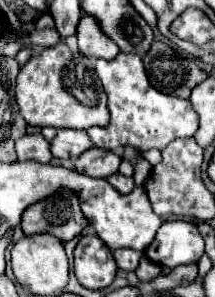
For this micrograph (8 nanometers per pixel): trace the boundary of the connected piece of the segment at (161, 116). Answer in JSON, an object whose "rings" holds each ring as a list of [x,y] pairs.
{"rings":[[[119,53],[115,59],[95,61],[95,73],[101,79],[101,85],[109,97],[111,123],[109,127],[91,127],[87,135],[93,145],[101,149],[117,149],[117,147],[133,147],[137,151],[163,149],[173,139],[193,137],[199,125],[199,115],[193,111],[187,99],[171,97],[157,91],[145,73],[145,65],[137,53]]]}

